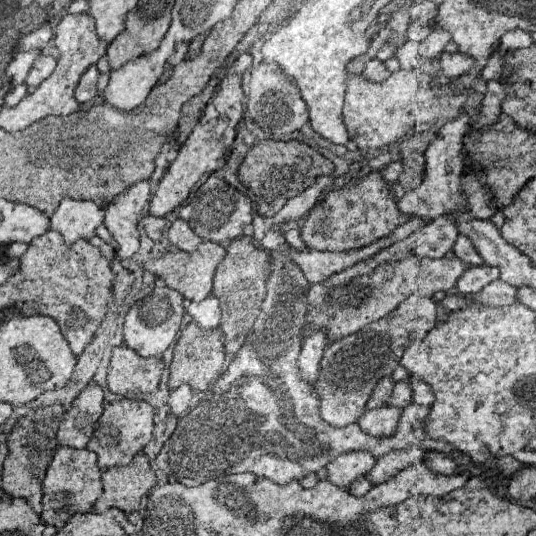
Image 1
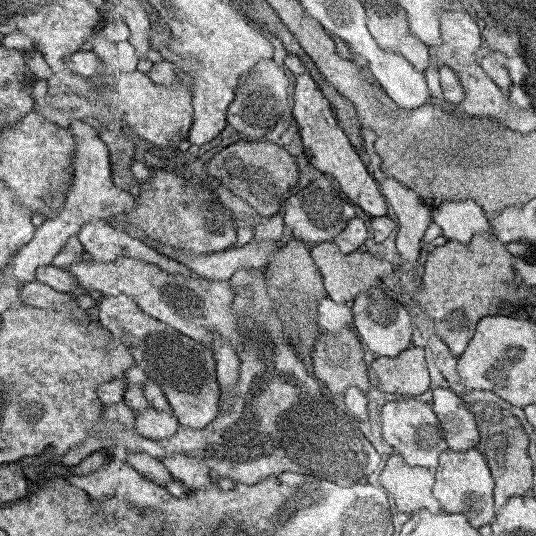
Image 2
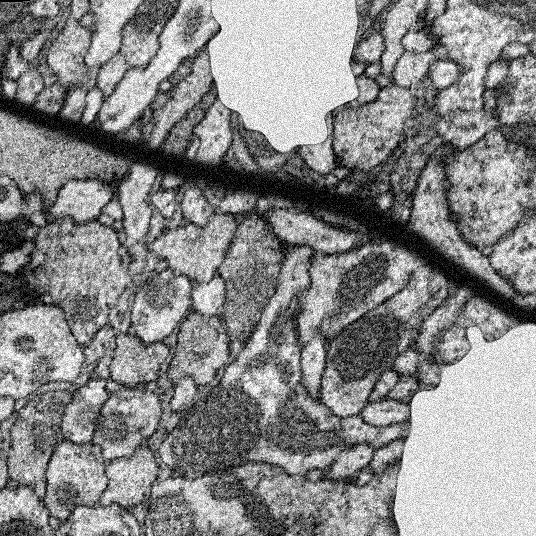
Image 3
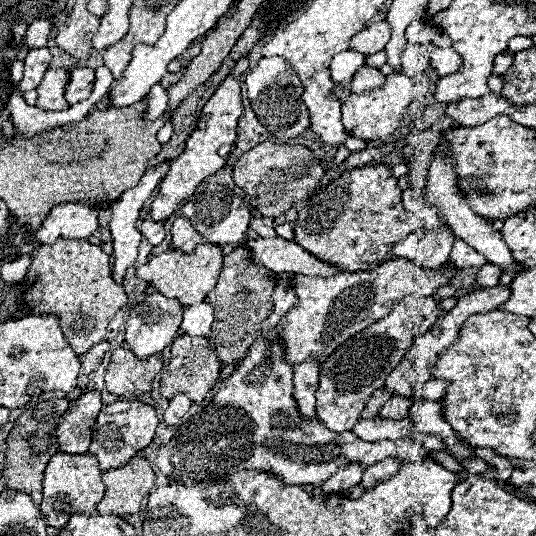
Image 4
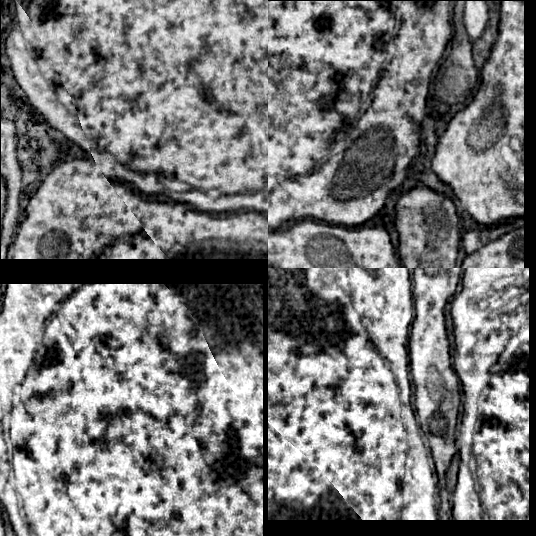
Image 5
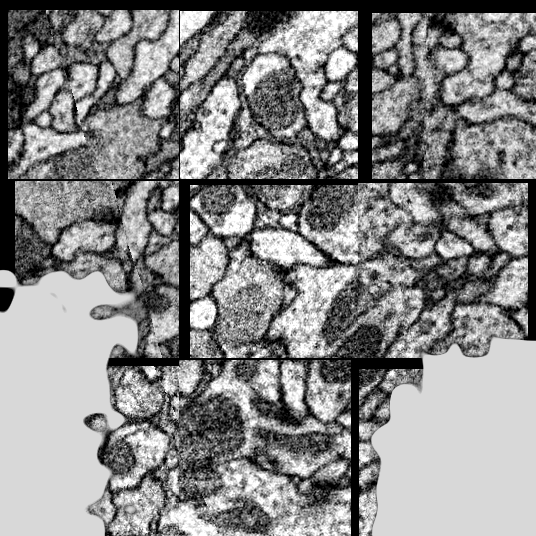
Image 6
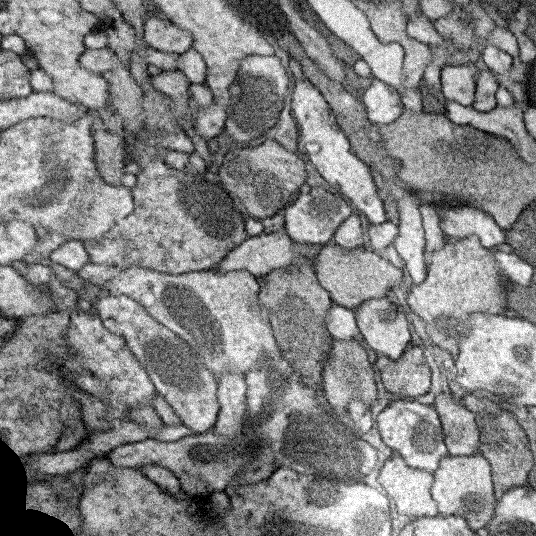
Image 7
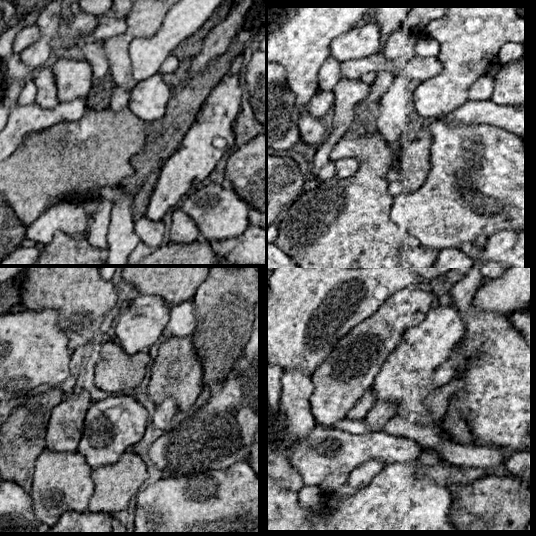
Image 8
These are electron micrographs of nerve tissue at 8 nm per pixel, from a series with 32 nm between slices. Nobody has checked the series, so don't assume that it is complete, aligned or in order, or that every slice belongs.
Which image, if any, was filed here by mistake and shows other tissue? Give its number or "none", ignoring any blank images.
5

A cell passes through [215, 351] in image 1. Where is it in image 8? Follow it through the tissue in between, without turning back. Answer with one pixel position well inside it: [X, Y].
[176, 375]

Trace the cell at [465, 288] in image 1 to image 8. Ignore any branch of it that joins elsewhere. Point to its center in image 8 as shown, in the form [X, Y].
[492, 268]

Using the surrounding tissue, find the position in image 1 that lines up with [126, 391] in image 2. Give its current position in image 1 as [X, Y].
[409, 391]

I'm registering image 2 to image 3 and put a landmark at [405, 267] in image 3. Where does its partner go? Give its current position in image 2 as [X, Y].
[141, 293]

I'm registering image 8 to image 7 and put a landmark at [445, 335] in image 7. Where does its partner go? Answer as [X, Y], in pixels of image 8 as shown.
[80, 330]

